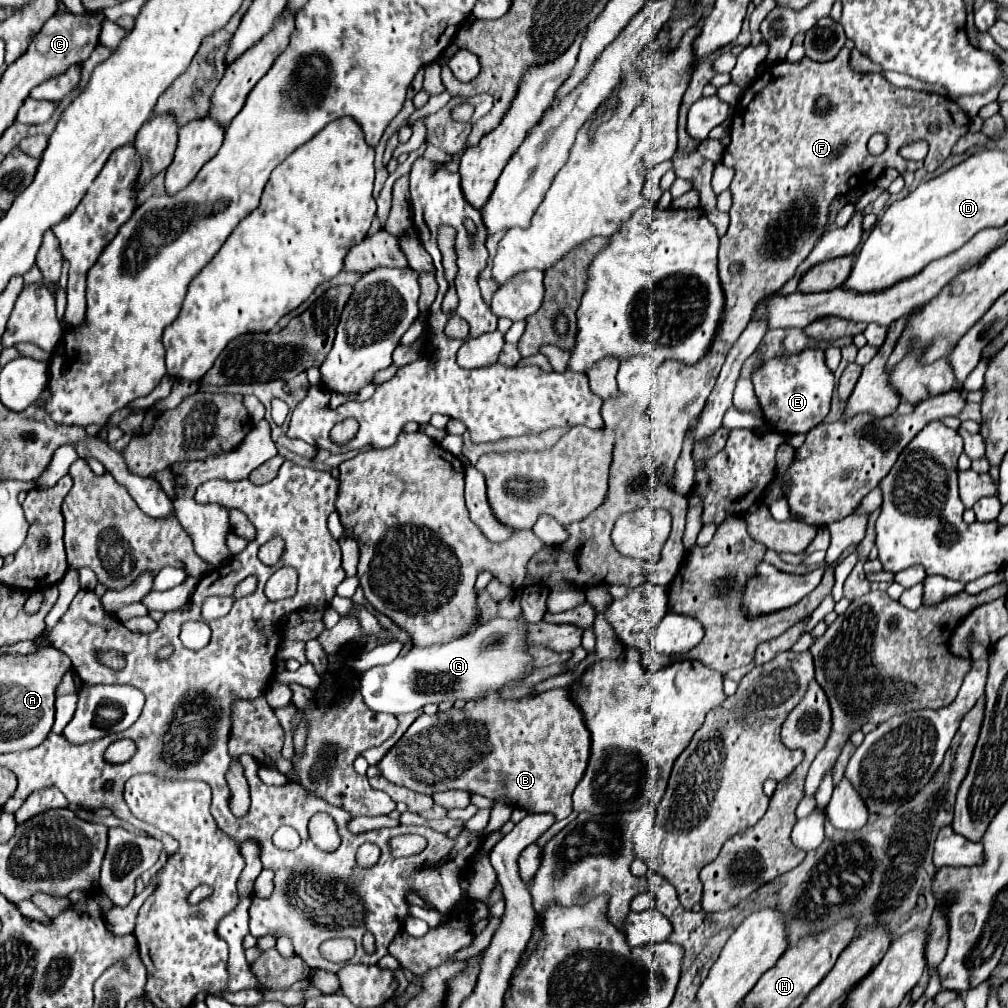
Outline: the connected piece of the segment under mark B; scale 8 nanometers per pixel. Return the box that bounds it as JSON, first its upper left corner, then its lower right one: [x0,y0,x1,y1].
[377,688,589,820]

